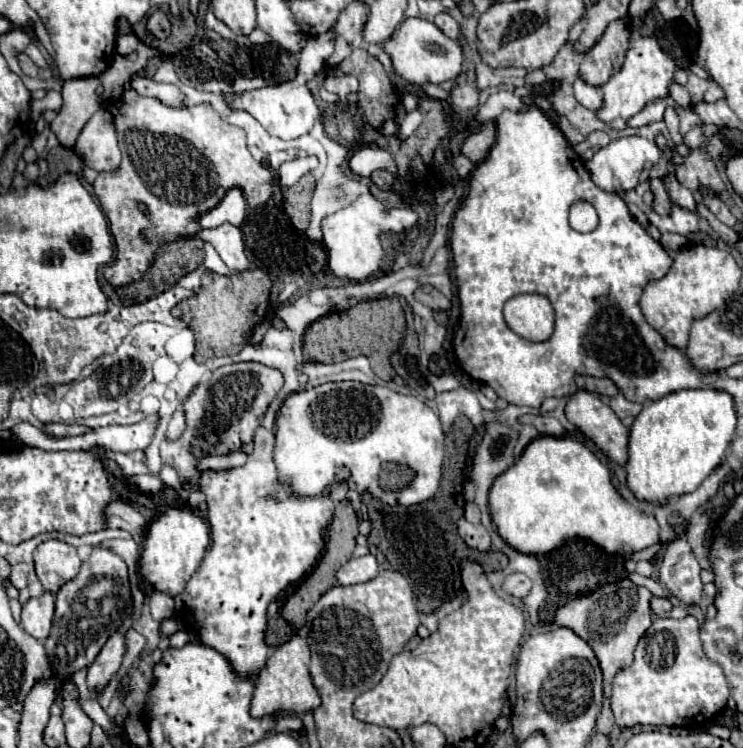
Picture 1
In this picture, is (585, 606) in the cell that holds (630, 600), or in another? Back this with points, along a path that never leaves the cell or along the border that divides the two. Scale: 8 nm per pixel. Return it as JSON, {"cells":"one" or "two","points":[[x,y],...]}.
{"cells":"one","points":[[624,608]]}

